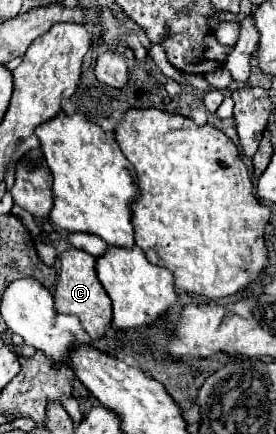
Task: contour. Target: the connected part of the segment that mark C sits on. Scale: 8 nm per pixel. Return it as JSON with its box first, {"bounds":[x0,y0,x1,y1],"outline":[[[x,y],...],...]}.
{"bounds":[53,248,111,340],"outline":[[[71,248],[71,250],[63,252],[59,258],[61,258],[61,272],[59,272],[59,280],[57,280],[55,294],[53,294],[55,308],[63,314],[77,316],[81,326],[93,340],[103,338],[107,328],[111,326],[111,298],[97,278],[95,256],[89,256],[89,252],[85,252],[85,250]]]}

